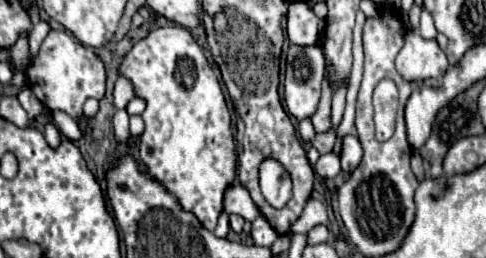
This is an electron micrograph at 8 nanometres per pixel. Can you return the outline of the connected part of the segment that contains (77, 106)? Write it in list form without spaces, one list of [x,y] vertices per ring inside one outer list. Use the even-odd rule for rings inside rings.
[[[51,30],[27,70],[27,84],[33,94],[43,102],[43,106],[51,110],[61,110],[79,122],[83,118],[85,100],[101,100],[105,96],[105,66],[101,58],[93,52],[93,48],[83,46],[67,32]]]

